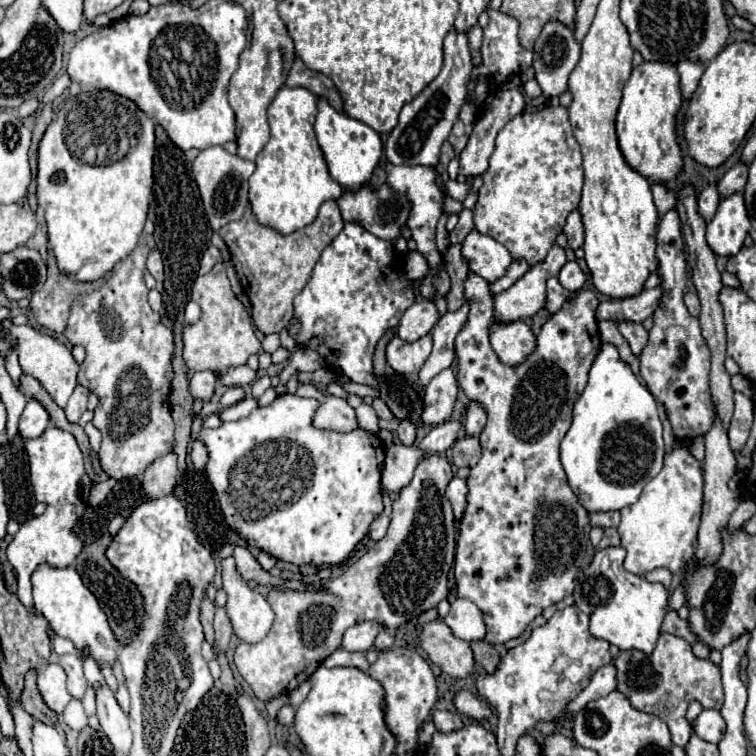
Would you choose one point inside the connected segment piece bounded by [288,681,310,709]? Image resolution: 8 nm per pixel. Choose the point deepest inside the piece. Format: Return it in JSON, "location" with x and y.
{"location":[295,697]}

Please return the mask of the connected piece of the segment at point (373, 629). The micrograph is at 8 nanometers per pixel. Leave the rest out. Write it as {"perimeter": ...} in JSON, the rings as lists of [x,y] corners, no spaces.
{"perimeter":[[[358,623],[350,629],[346,629],[342,637],[342,649],[346,651],[368,651],[374,645],[374,639],[382,627],[378,623]]]}

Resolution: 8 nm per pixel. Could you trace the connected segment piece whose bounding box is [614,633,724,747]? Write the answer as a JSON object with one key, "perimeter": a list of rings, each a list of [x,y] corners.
{"perimeter":[[[662,633],[656,649],[646,655],[636,649],[620,651],[614,659],[618,691],[628,697],[628,701],[644,713],[658,715],[668,723],[672,741],[684,747],[692,735],[692,725],[686,721],[686,707],[690,701],[700,701],[706,709],[720,709],[724,703],[724,691],[720,681],[720,667],[710,659],[698,659],[692,653],[688,641]]]}

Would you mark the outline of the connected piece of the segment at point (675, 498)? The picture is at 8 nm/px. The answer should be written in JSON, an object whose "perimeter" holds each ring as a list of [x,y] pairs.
{"perimeter":[[[676,445],[672,453],[666,453],[662,471],[644,487],[640,499],[620,511],[622,521],[618,525],[618,533],[622,537],[622,547],[626,549],[626,559],[624,559],[626,571],[634,575],[646,575],[658,567],[666,567],[668,571],[674,573],[694,557],[696,531],[702,513],[702,487],[704,487],[702,465],[692,457],[692,453],[684,445]]]}

